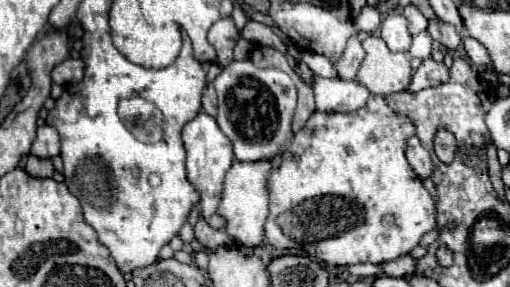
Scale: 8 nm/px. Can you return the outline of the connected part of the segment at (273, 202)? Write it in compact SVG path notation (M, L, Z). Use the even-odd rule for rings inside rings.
M369 96L367 104L355 112L313 112L307 124L293 136L291 144L283 152L281 166L271 170L269 176L269 218L265 224L265 240L275 248L303 248L309 256L319 258L331 266L351 266L351 264L383 264L389 260L395 260L399 256L409 254L423 238L423 234L431 232L435 226L435 204L429 196L429 192L423 186L423 180L411 170L405 150L407 150L407 138L415 136L415 122L409 118L403 118L403 114L391 110L387 100L383 96Z

